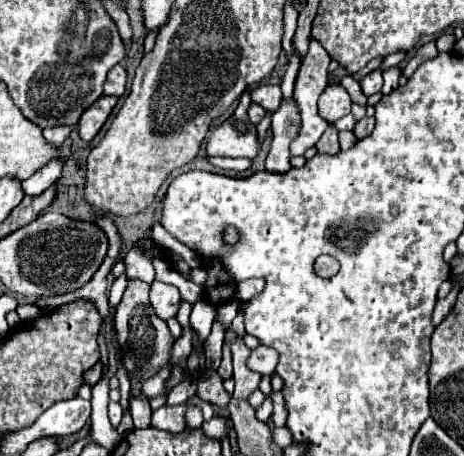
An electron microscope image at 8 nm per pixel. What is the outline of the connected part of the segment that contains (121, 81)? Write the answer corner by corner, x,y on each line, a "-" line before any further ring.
121,65
113,67
107,75
107,81
103,85
103,95
113,95
113,97
121,97
125,93
125,81
127,81
127,73

